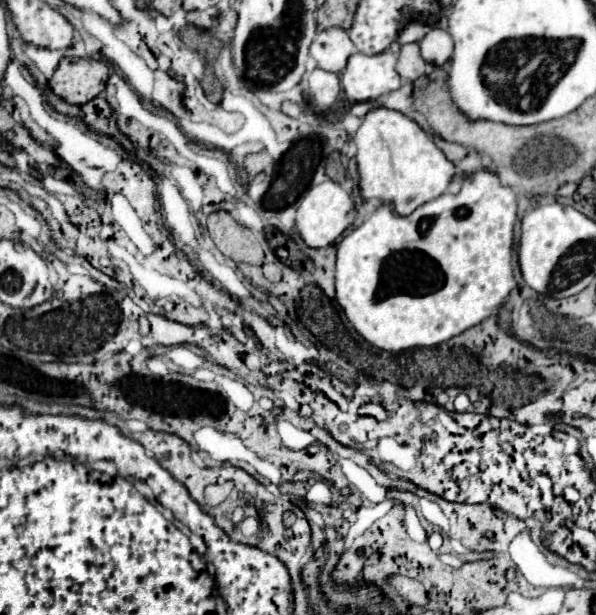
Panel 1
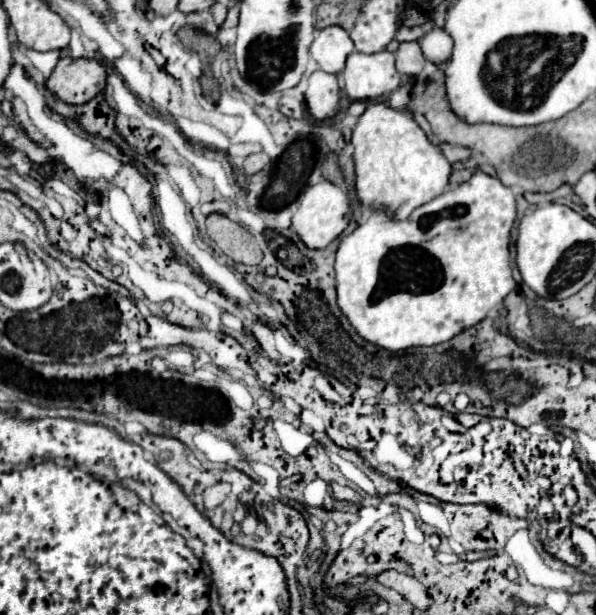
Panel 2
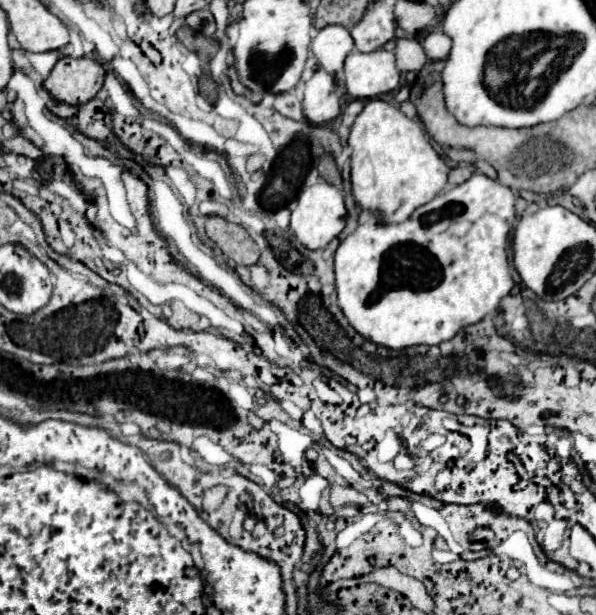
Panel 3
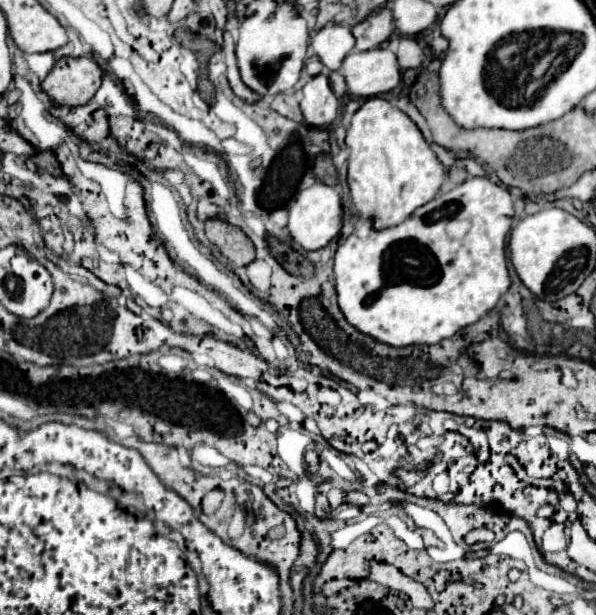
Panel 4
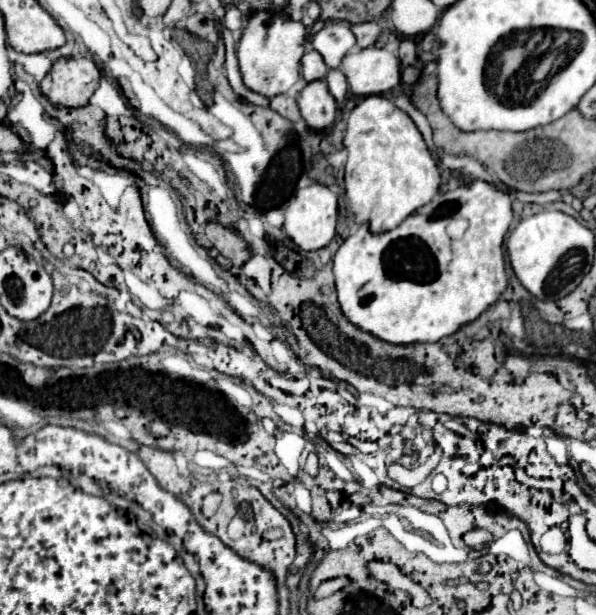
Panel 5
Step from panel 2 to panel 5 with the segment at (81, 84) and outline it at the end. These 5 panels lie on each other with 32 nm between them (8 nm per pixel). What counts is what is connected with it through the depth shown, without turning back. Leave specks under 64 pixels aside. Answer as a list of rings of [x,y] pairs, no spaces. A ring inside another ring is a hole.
[[[58,58],[40,82],[42,94],[56,106],[86,106],[100,82],[100,70],[92,58]]]

